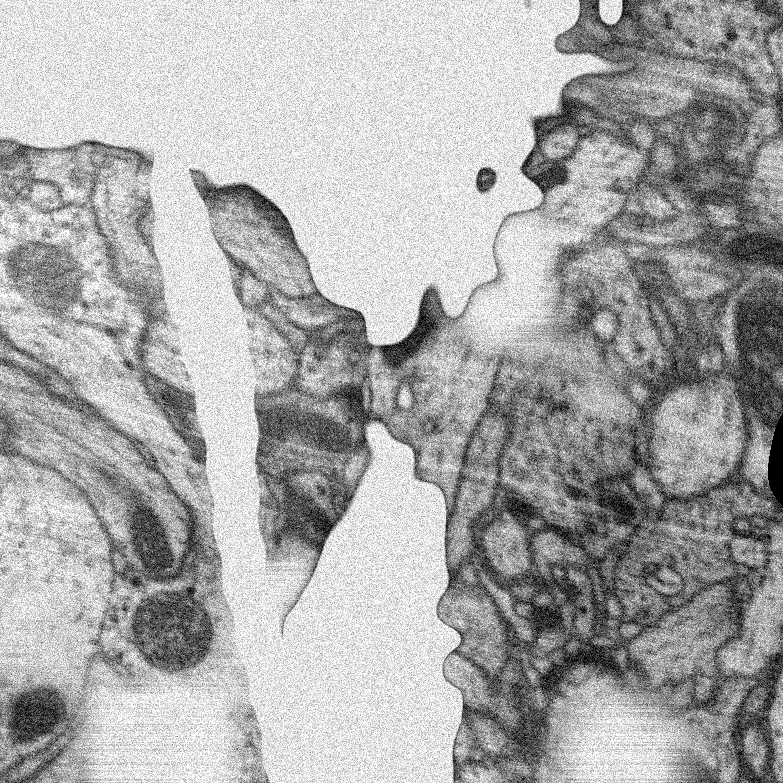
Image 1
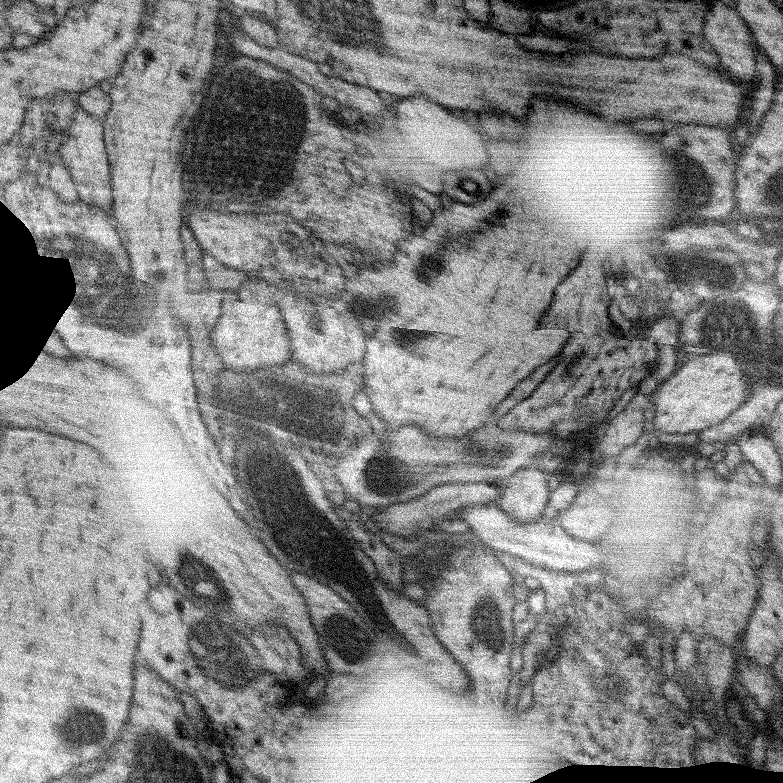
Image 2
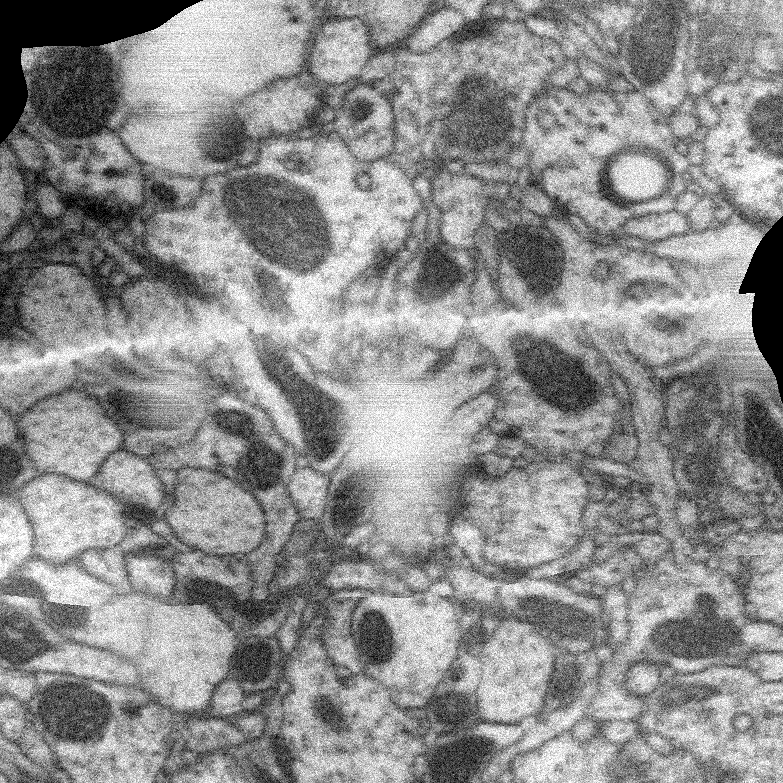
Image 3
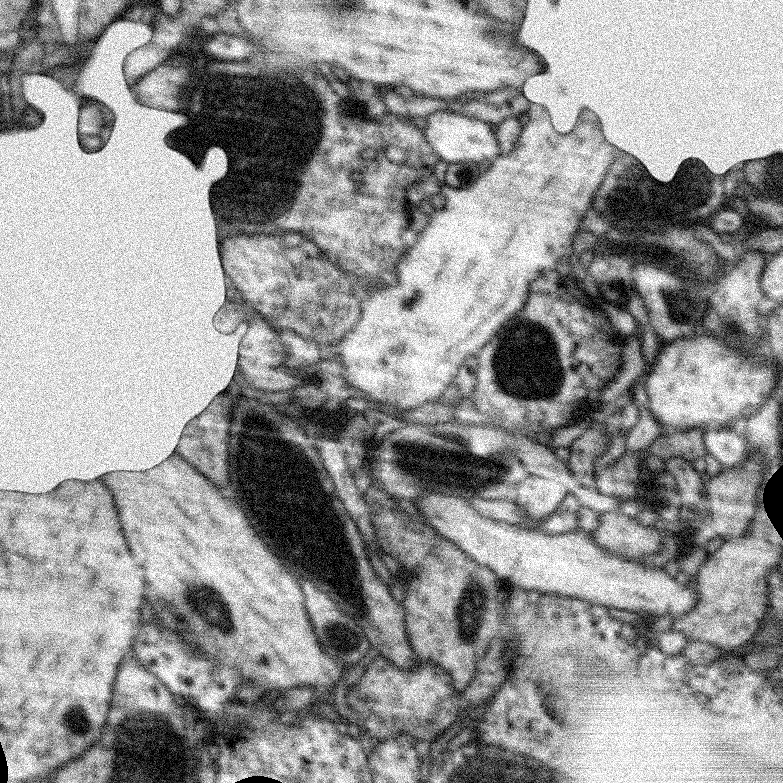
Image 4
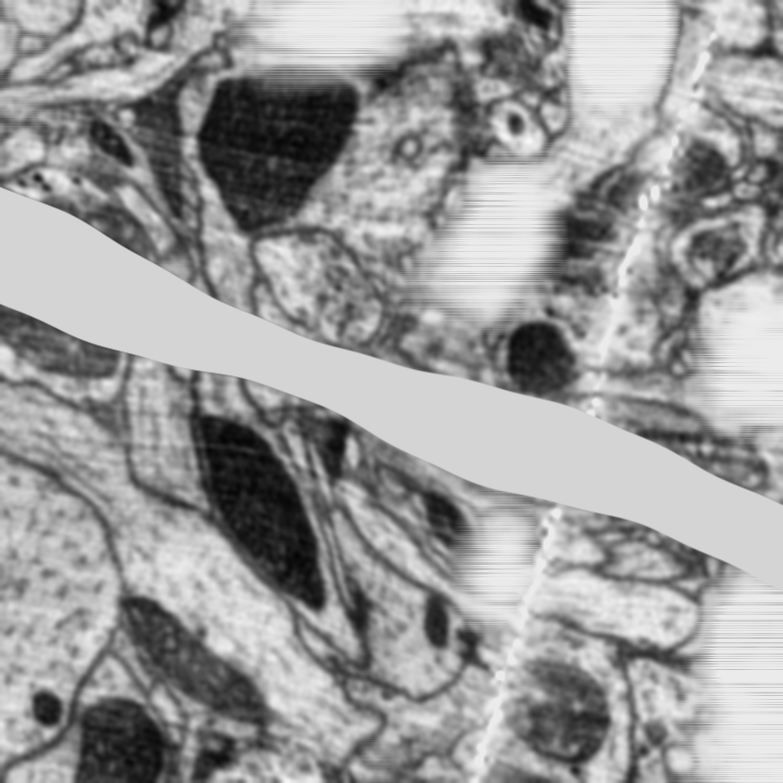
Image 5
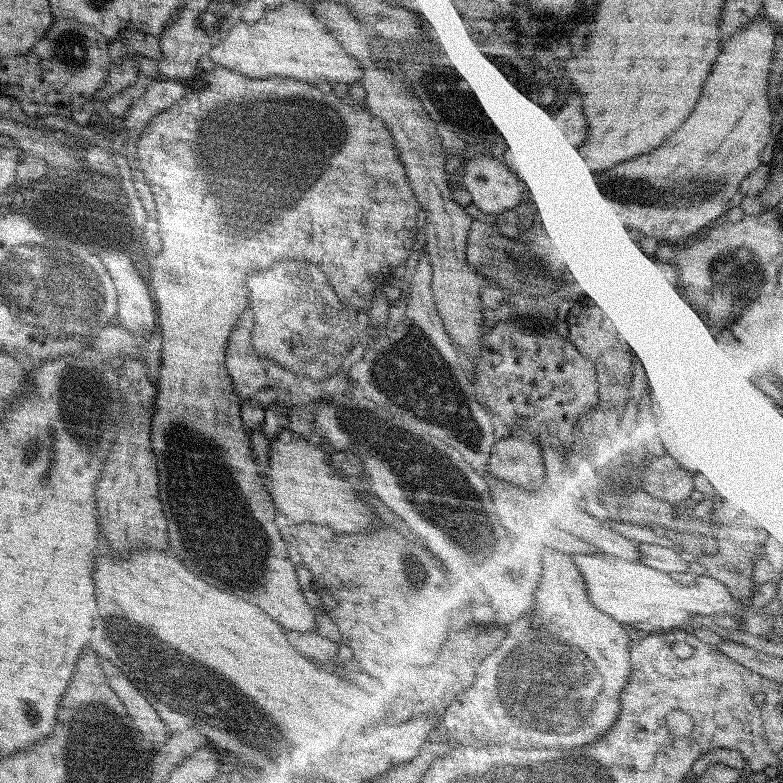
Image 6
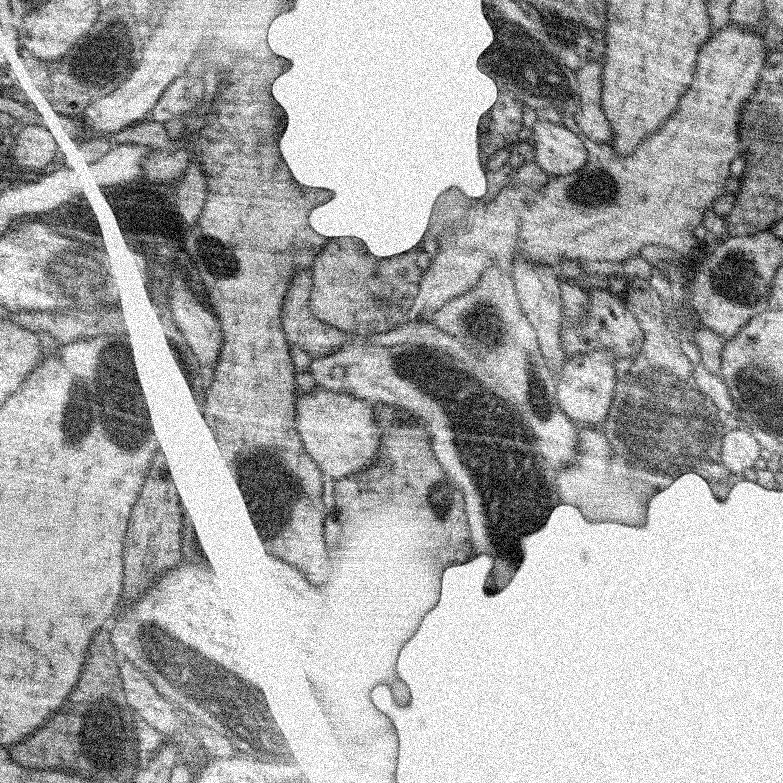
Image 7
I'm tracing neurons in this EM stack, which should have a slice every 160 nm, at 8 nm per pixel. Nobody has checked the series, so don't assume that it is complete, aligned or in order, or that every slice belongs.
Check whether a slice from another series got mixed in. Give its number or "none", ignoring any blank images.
3

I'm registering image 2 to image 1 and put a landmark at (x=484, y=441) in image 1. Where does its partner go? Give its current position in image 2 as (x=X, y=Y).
(x=504, y=435)

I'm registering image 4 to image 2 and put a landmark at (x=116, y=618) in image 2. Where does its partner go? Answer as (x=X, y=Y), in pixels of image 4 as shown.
(x=104, y=634)

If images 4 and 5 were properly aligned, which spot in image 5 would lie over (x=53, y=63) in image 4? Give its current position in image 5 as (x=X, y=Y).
(x=90, y=64)

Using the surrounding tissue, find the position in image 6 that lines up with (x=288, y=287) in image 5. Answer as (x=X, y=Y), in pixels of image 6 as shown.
(x=258, y=322)

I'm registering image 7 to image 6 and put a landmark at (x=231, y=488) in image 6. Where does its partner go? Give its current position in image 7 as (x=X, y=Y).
(x=286, y=448)

